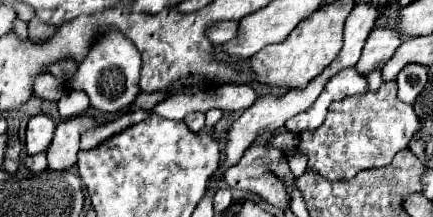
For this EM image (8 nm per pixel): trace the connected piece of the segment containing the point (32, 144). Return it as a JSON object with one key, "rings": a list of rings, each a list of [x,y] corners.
{"rings":[[[43,113],[29,119],[29,125],[27,125],[27,141],[25,141],[27,155],[37,155],[37,153],[47,151],[51,139],[53,139],[55,125],[57,123],[51,117],[43,115]]]}

